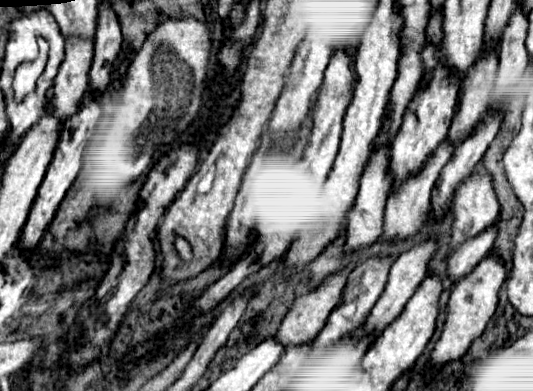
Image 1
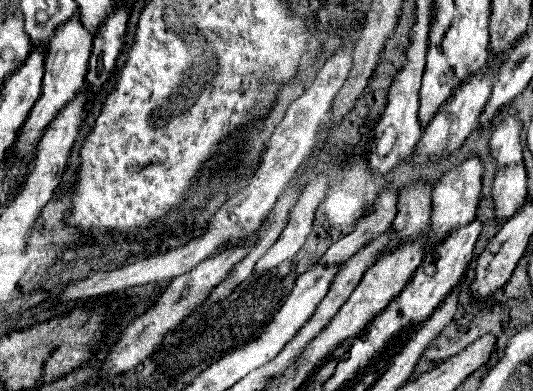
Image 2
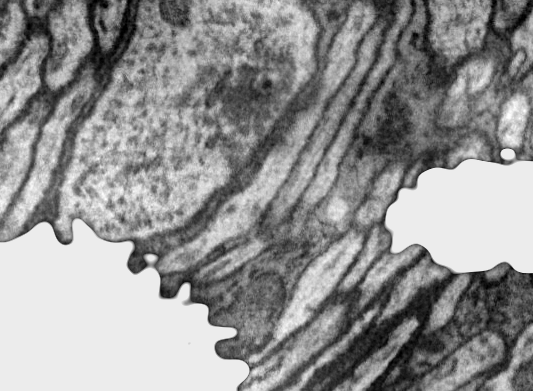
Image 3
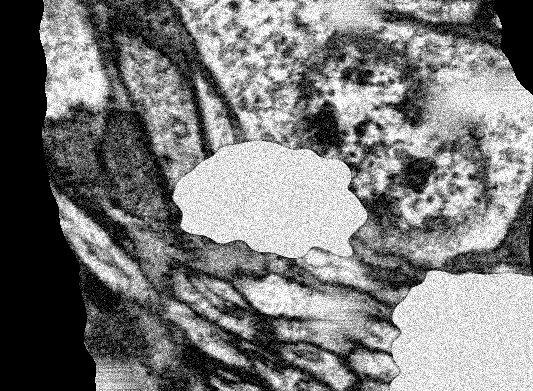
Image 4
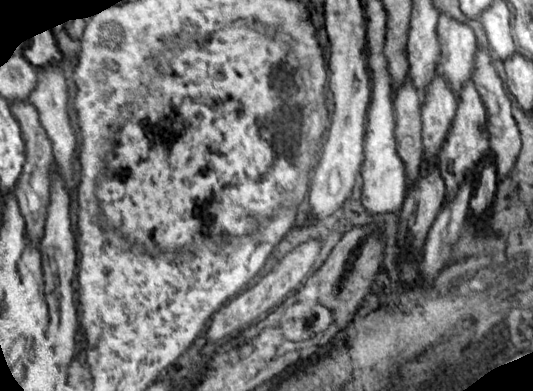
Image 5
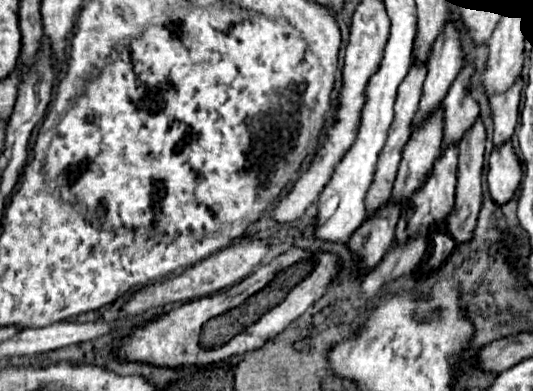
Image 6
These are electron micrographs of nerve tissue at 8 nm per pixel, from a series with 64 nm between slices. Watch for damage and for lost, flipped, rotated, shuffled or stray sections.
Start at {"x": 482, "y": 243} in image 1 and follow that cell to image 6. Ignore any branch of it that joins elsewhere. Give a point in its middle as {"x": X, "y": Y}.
{"x": 504, "y": 110}

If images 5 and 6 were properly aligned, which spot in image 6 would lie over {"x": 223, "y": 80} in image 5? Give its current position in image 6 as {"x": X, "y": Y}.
{"x": 227, "y": 71}

